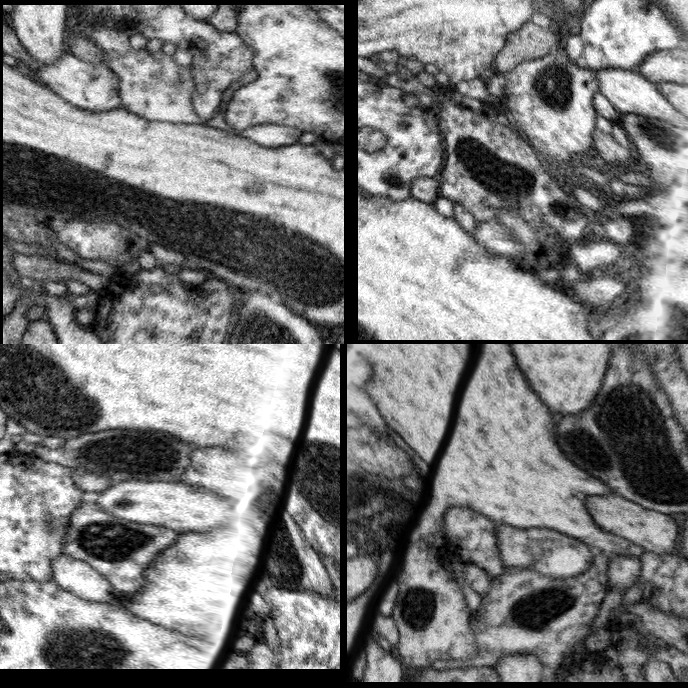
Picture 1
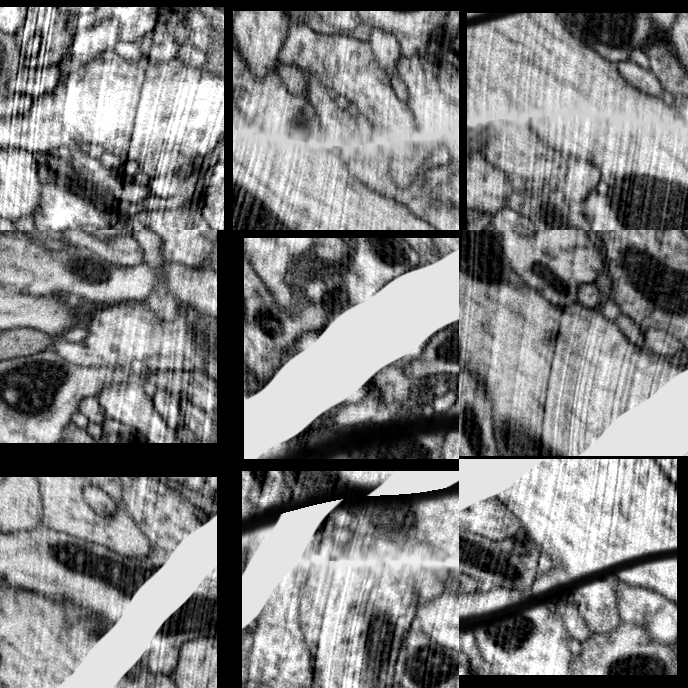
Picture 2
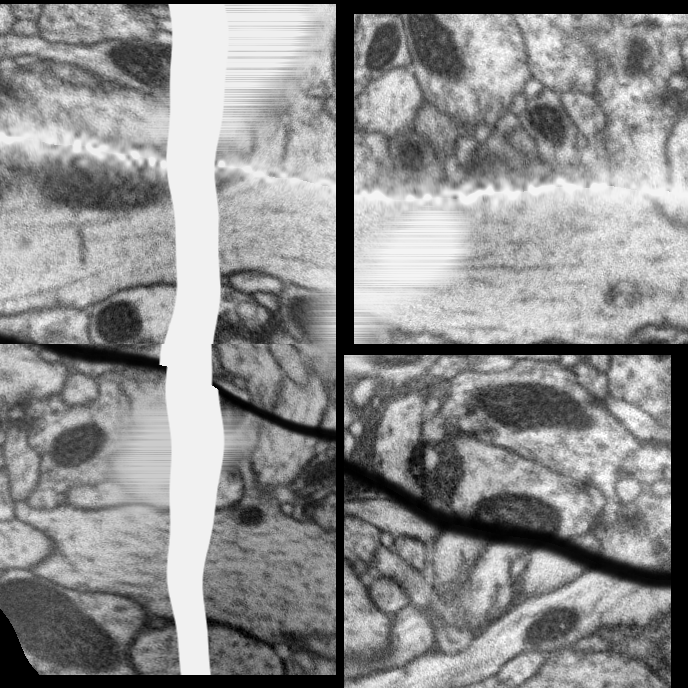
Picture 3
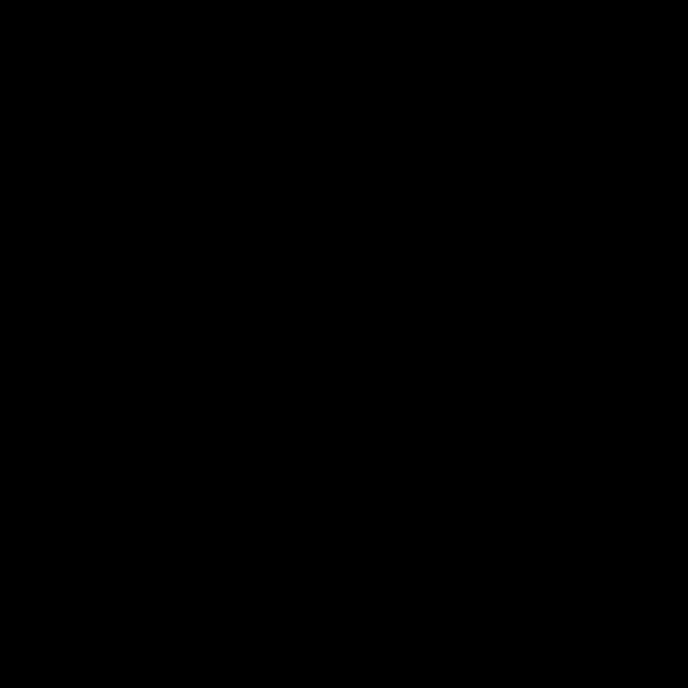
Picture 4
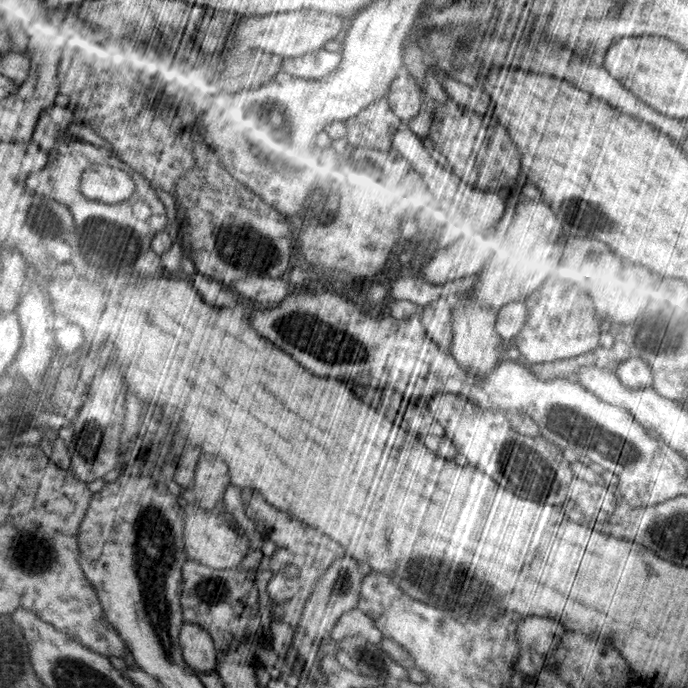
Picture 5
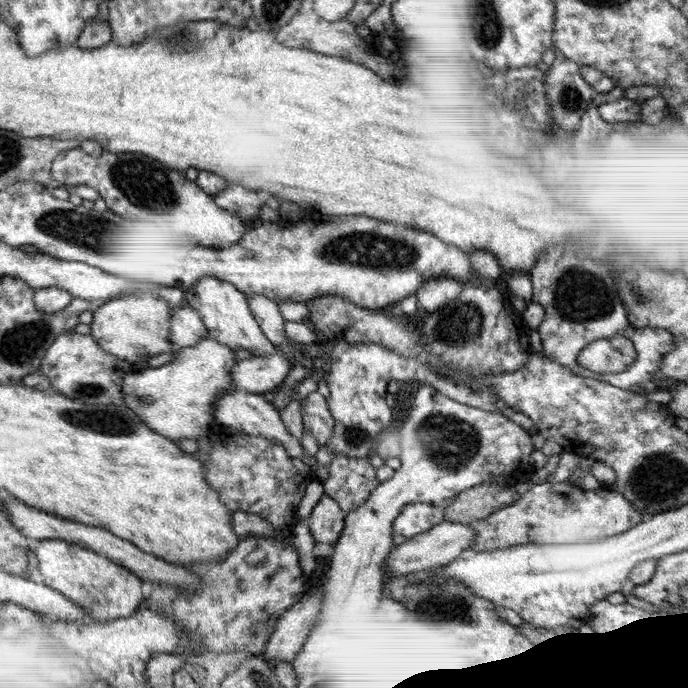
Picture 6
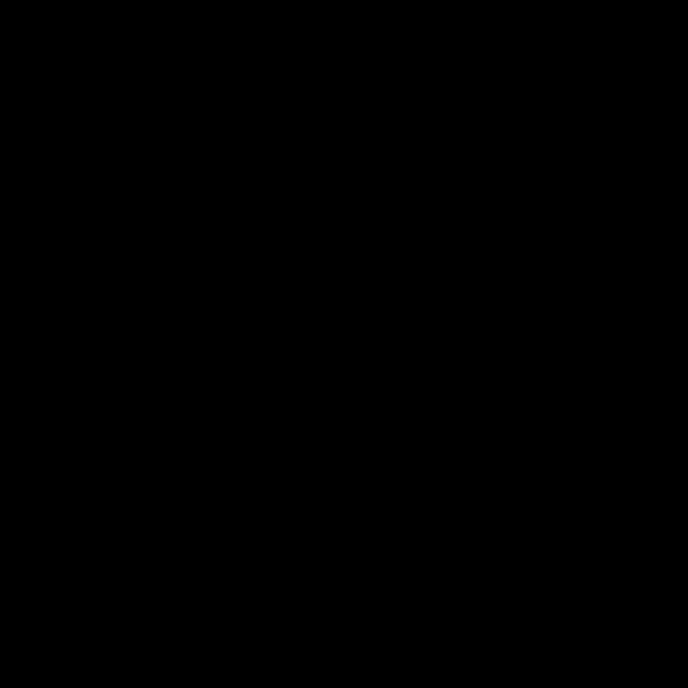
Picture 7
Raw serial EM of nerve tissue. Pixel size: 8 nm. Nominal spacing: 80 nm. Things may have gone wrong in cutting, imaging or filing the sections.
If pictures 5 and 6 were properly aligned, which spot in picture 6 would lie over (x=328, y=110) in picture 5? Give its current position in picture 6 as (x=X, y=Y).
(x=394, y=486)

